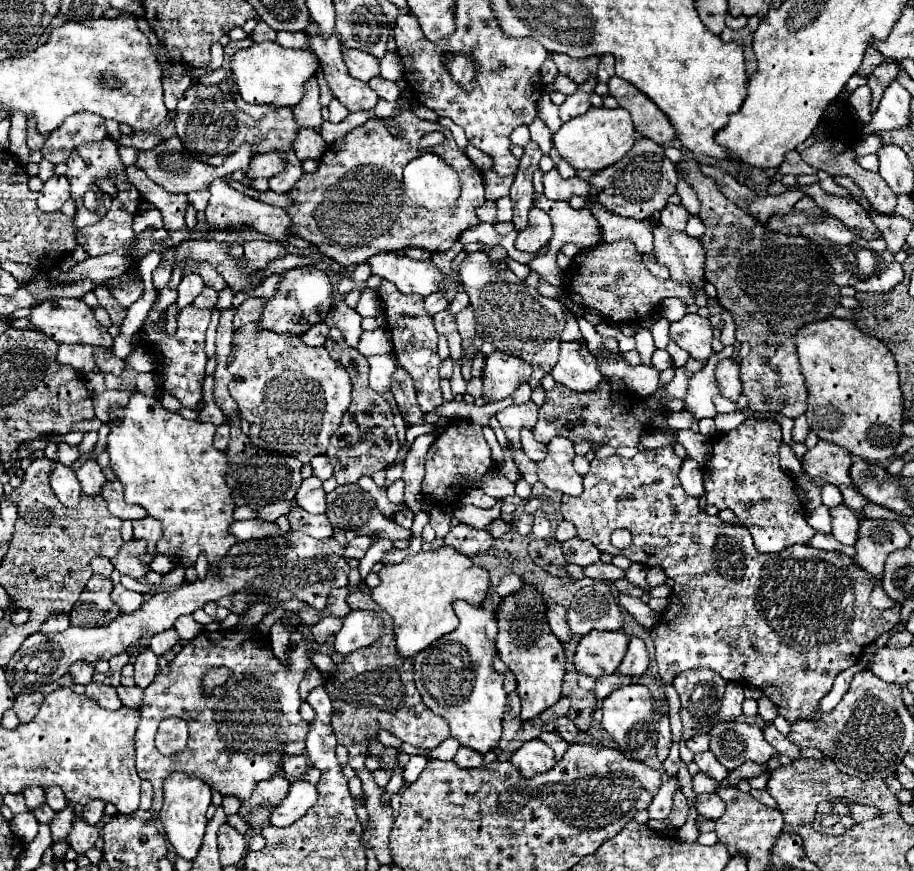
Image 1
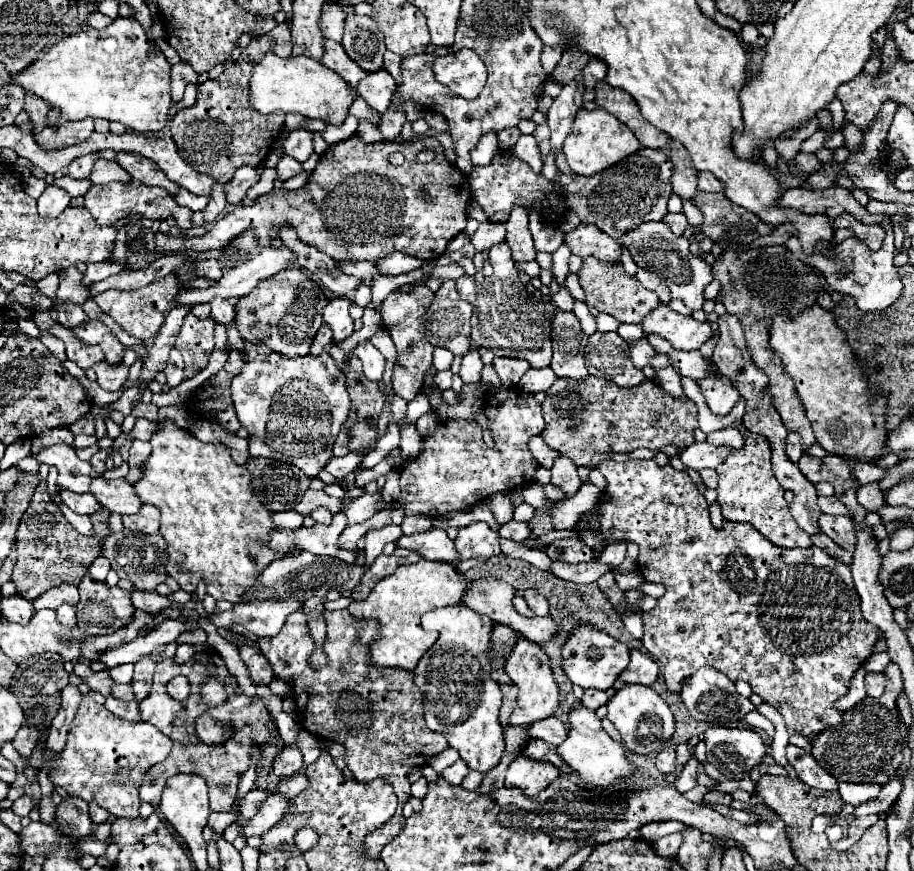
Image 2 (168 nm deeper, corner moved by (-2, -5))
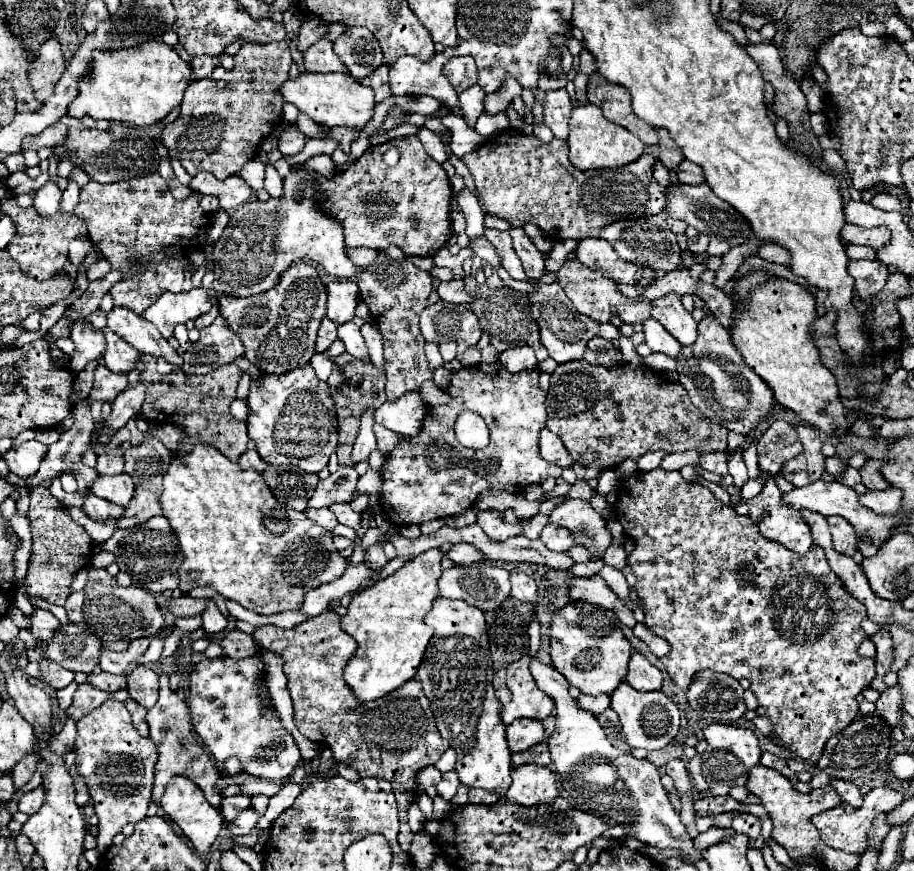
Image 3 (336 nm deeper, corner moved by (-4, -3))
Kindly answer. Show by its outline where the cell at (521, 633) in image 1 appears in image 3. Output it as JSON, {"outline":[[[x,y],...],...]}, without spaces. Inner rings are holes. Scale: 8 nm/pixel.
{"outline":[[[522,655],[520,661],[510,663],[508,669],[508,689],[512,691],[512,701],[502,707],[502,719],[510,725],[514,719],[546,719],[554,711],[554,701],[540,691],[530,673],[530,655]]]}

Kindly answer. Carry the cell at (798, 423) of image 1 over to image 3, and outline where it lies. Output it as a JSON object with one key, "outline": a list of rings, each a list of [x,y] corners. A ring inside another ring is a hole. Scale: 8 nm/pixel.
{"outline":[[[774,421],[758,441],[758,465],[772,475],[780,473],[784,463],[798,453],[802,453],[800,439],[786,421]]]}

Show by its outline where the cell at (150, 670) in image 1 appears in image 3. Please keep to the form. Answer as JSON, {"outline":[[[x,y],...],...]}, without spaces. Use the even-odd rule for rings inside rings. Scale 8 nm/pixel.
{"outline":[[[138,665],[128,675],[128,693],[134,701],[150,709],[158,697],[158,675],[148,665]]]}

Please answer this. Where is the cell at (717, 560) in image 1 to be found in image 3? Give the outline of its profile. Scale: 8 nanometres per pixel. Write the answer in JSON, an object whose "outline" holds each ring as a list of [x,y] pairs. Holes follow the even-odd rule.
{"outline":[[[652,469],[648,473],[644,471],[636,471],[630,477],[622,479],[618,489],[616,489],[616,503],[614,503],[614,515],[616,519],[622,523],[624,533],[628,537],[632,537],[634,541],[634,551],[628,555],[628,565],[632,567],[634,575],[636,575],[636,591],[640,601],[644,603],[644,625],[658,637],[664,637],[670,645],[672,651],[664,657],[660,657],[660,663],[666,667],[670,679],[674,681],[674,685],[678,685],[680,689],[688,689],[690,679],[702,671],[702,669],[712,669],[712,671],[720,671],[726,673],[730,677],[742,679],[746,677],[752,685],[750,689],[756,693],[758,697],[758,715],[766,715],[770,717],[772,725],[774,725],[774,733],[776,737],[798,757],[802,759],[810,759],[814,755],[820,755],[824,743],[828,741],[828,737],[836,735],[840,729],[844,729],[856,715],[858,715],[858,701],[856,695],[866,689],[874,675],[876,675],[876,663],[874,657],[862,657],[858,653],[858,647],[864,639],[870,639],[864,629],[862,629],[862,621],[866,619],[866,607],[864,603],[860,603],[856,597],[852,597],[842,579],[830,569],[826,555],[822,551],[822,547],[814,545],[808,553],[798,555],[788,551],[784,545],[776,543],[776,541],[768,541],[766,537],[760,535],[760,531],[756,529],[756,525],[742,515],[736,515],[730,507],[722,505],[708,487],[696,485],[696,483],[688,483],[684,481],[684,477],[680,475],[680,471],[664,471],[664,469]]]}

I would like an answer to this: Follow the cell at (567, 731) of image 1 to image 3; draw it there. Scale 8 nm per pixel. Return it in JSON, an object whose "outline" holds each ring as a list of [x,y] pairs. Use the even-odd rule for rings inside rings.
{"outline":[[[516,719],[506,727],[506,733],[508,733],[508,747],[512,751],[526,751],[546,739],[546,729],[542,721],[536,719]]]}

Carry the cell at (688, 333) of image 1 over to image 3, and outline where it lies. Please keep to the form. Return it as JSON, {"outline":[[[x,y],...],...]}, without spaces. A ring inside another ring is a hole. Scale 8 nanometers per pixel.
{"outline":[[[668,293],[664,297],[654,299],[652,317],[660,321],[664,329],[682,345],[692,345],[698,337],[698,325],[694,317],[682,307],[680,297],[676,293]]]}

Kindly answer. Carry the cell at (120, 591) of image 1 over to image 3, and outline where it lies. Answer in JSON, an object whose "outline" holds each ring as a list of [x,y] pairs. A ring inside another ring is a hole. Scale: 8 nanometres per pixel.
{"outline":[[[182,595],[182,597],[172,597],[166,611],[172,613],[174,617],[194,617],[204,611],[204,605],[206,605],[204,599],[194,599],[190,595]]]}

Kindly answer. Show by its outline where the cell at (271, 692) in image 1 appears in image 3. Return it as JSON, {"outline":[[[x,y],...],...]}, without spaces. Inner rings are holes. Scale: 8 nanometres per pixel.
{"outline":[[[166,673],[160,675],[160,697],[158,697],[156,705],[148,709],[146,721],[148,721],[148,727],[150,727],[152,741],[158,745],[158,763],[156,763],[156,771],[154,771],[152,801],[154,803],[160,801],[164,787],[168,785],[168,781],[174,775],[184,775],[184,777],[192,779],[204,791],[204,795],[206,795],[206,799],[212,807],[220,809],[220,801],[212,801],[212,791],[214,791],[214,787],[220,779],[220,771],[218,771],[216,763],[210,759],[210,755],[204,753],[204,747],[198,743],[198,739],[192,731],[190,709],[188,709],[188,703],[186,703],[186,691],[182,687],[178,691],[172,691]]]}

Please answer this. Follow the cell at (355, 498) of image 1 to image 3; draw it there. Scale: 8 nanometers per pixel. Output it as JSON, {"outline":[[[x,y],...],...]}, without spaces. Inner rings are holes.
{"outline":[[[458,543],[452,545],[452,549],[448,553],[444,553],[450,561],[454,561],[456,565],[472,565],[476,561],[484,559],[484,553],[480,553],[474,545],[470,543]]]}

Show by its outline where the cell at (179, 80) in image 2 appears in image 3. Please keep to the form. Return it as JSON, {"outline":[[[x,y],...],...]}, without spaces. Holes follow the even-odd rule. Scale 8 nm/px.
{"outline":[[[194,57],[188,65],[192,69],[192,79],[204,79],[210,77],[214,67],[220,63],[220,59],[212,59],[212,57]]]}

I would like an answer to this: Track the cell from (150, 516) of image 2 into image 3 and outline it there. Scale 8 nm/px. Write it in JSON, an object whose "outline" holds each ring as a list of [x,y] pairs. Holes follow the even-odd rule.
{"outline":[[[148,435],[144,443],[132,445],[124,453],[124,473],[128,473],[134,479],[136,493],[134,493],[130,505],[126,507],[124,517],[118,519],[118,527],[136,527],[136,525],[142,525],[142,523],[146,523],[148,519],[152,519],[156,515],[162,515],[162,509],[158,505],[158,497],[162,493],[162,477],[164,477],[170,461],[172,461],[170,451],[162,445],[160,439],[156,439],[152,435]]]}

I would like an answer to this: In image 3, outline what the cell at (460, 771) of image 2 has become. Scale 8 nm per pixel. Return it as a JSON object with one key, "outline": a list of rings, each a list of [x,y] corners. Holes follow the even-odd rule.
{"outline":[[[448,771],[442,775],[442,781],[436,785],[436,789],[438,789],[438,795],[442,795],[446,801],[450,801],[456,795],[458,785],[460,785],[458,775],[454,771]]]}

